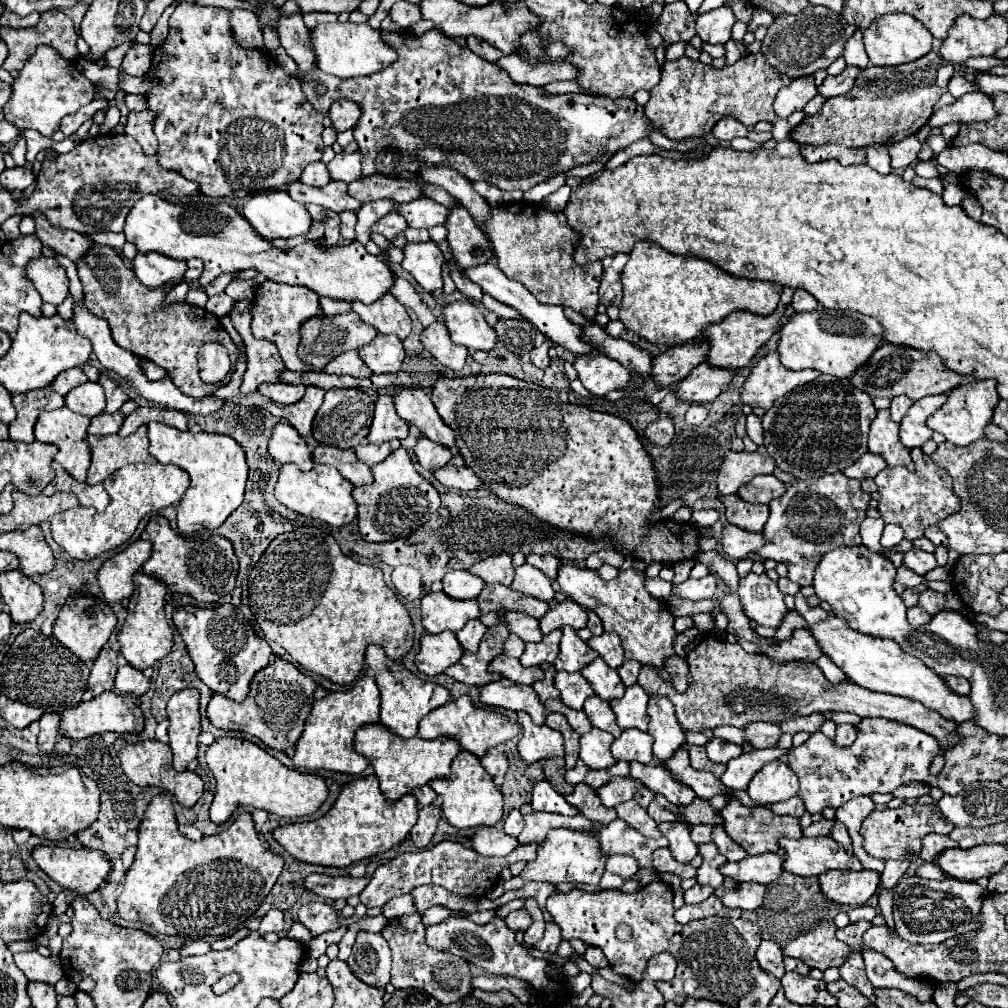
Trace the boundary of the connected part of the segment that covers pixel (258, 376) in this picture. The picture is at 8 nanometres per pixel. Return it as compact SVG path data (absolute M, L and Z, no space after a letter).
M230 312L232 322L238 330L238 334L242 336L244 344L246 344L246 354L248 354L248 370L244 372L242 378L242 386L240 392L252 392L256 390L262 382L280 382L280 374L286 370L280 352L276 350L276 344L268 342L268 340L256 340L252 338L250 332L250 320L252 316L248 312Z

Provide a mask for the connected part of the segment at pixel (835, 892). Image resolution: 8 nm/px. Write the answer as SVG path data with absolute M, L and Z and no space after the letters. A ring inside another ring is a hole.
M832 870L828 874L820 874L820 888L828 898L848 906L862 906L866 904L878 890L880 874L874 870L858 870L858 872L844 872Z

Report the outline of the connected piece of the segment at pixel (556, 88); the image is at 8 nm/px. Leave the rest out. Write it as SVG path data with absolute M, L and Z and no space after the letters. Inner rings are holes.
M550 82L546 86L542 86L546 94L568 94L568 92L580 92L580 86L576 86L574 82Z

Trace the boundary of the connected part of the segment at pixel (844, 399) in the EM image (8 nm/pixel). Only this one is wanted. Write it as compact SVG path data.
M820 374L810 384L778 398L762 416L764 446L776 466L798 480L842 472L868 452L868 428L874 418L876 408L870 394L852 386L848 378Z

